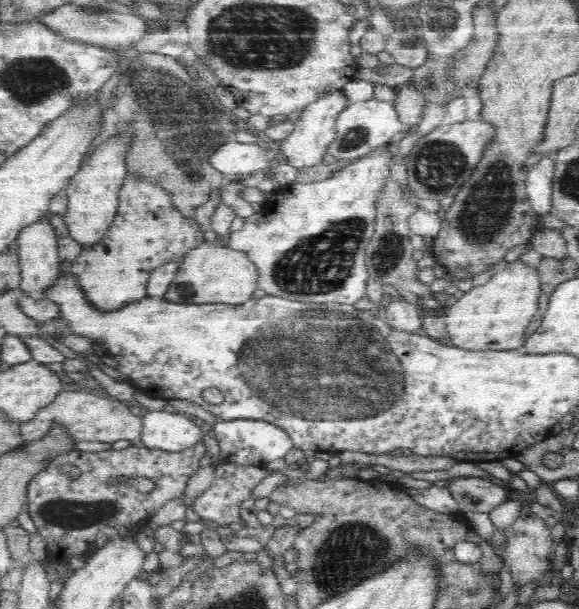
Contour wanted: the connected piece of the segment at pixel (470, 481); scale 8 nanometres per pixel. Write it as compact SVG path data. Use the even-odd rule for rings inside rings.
M455 478L448 489L459 504L460 515L468 511L489 514L506 500L506 488L493 479Z

